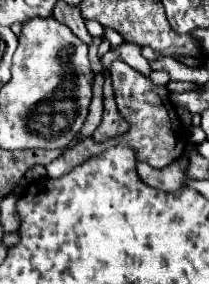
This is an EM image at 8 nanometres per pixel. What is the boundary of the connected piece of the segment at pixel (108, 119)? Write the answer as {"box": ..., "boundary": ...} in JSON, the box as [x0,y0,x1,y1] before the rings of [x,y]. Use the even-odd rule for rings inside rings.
{"box":[92,69,126,141],"boundary":[[[108,69],[104,73],[104,79],[106,79],[106,83],[104,83],[104,115],[102,115],[102,123],[98,125],[98,129],[92,135],[96,141],[104,141],[106,137],[114,137],[114,135],[126,133],[126,119],[116,109],[114,89],[112,89],[112,79],[110,79],[110,71]]]}

